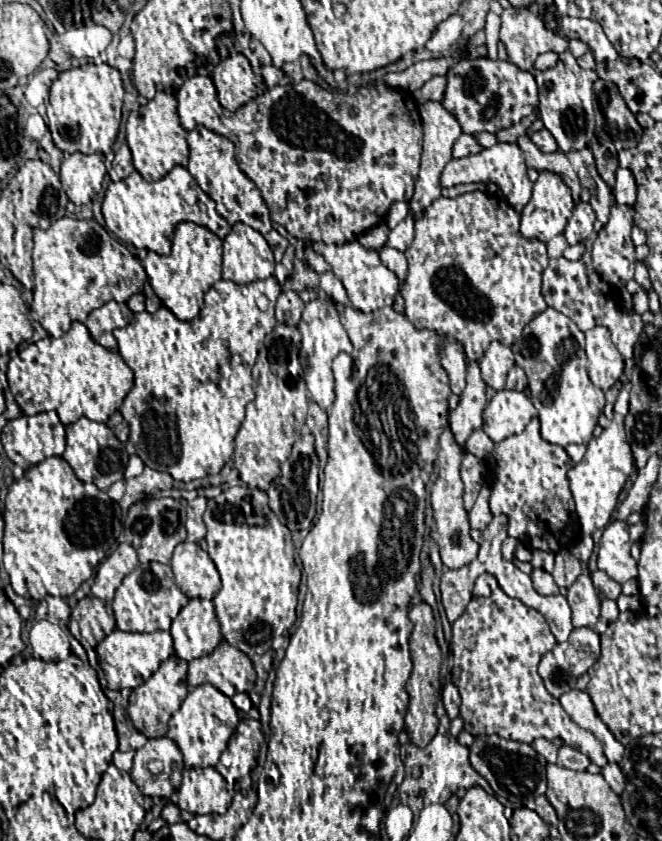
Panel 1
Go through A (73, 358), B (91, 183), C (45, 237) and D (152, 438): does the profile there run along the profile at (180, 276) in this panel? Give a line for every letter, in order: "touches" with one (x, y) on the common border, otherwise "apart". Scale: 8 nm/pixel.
A: apart
B: apart
C: touches (144, 270)
D: touches (199, 310)

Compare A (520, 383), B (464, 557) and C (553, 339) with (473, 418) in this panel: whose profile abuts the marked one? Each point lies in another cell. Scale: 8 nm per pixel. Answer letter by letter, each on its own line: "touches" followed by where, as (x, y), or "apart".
A: apart
B: touches (454, 437)
C: apart

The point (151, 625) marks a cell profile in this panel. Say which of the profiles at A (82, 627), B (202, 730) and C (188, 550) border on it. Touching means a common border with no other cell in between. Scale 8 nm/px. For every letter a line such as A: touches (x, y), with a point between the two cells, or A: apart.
A: touches (113, 615)
B: apart
C: touches (176, 583)

